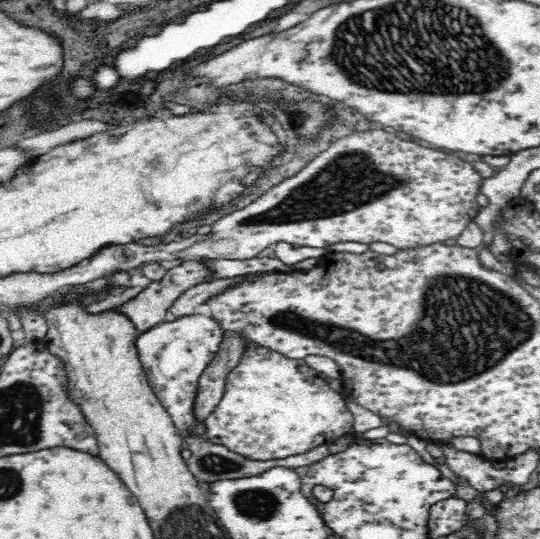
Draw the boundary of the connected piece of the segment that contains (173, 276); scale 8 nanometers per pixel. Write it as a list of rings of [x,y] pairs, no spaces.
[[[201,258],[183,260],[179,265],[173,266],[165,272],[165,275],[157,281],[151,281],[148,286],[137,294],[133,299],[114,307],[113,312],[123,314],[123,316],[131,320],[131,324],[135,326],[135,330],[140,334],[165,322],[165,313],[174,304],[174,301],[186,290],[194,285],[209,282],[214,279],[212,273],[214,269],[210,267],[208,260]]]

